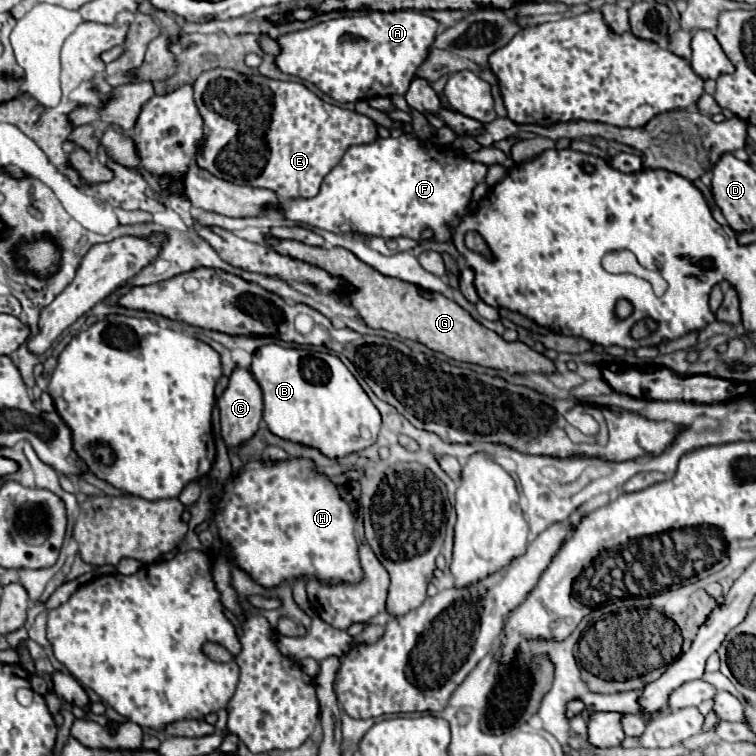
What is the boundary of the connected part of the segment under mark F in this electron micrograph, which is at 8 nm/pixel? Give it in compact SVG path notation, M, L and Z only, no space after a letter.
M404 133L400 137L388 137L388 139L376 139L368 145L356 145L350 147L342 161L324 177L322 187L316 197L304 199L280 199L276 209L266 209L266 213L280 213L292 221L326 229L332 233L364 233L364 235L376 235L384 239L396 239L396 237L408 237L414 241L420 241L422 229L430 227L434 231L436 241L448 241L456 229L456 225L466 215L468 203L472 199L472 191L478 183L484 181L488 167L464 157L430 157L430 153L414 139L414 135Z

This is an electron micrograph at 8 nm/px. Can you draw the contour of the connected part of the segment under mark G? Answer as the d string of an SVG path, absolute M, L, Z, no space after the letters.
M268 237L268 243L272 243L282 255L302 259L306 263L326 269L332 275L340 275L348 279L356 287L356 291L352 293L352 307L360 313L364 323L374 329L386 329L404 339L418 341L432 351L444 353L450 359L508 371L512 375L514 373L516 375L518 373L556 373L554 361L530 349L522 341L512 341L512 343L504 341L498 333L474 321L468 311L464 311L458 303L444 297L442 293L424 293L424 289L420 289L418 285L396 281L396 277L384 277L382 273L376 273L376 269L372 269L370 265L364 265L352 251L344 247L332 247L332 249L310 247L300 241L276 241L272 237Z

